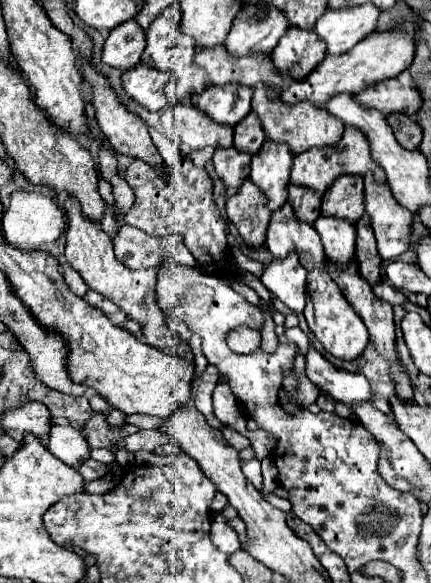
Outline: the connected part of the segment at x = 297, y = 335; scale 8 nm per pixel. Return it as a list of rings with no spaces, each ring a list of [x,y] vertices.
[[[300,327],[288,328],[285,332],[290,341],[296,342],[301,353],[305,356],[309,350],[310,342],[308,336],[302,331]]]

